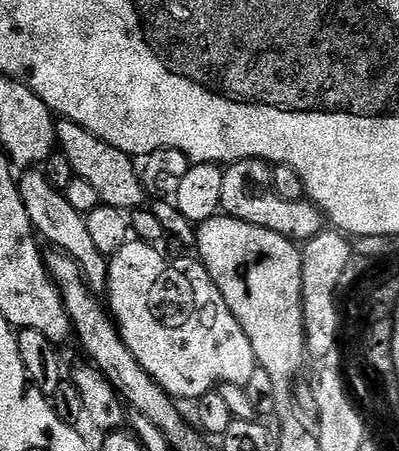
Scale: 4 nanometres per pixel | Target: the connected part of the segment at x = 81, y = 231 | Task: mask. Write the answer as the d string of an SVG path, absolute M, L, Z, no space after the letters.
M28 167L23 170L24 178L19 178L20 194L24 200L32 226L45 242L53 241L57 250L75 258L84 271L85 280L93 287L104 287L108 283L109 258L94 245L94 238L86 227L86 216L70 207L67 196L50 183L47 172L40 167Z

